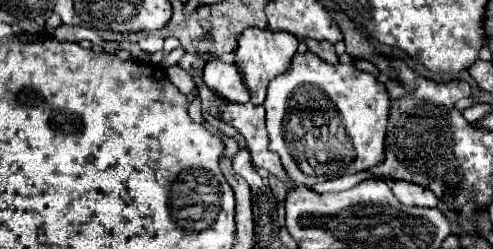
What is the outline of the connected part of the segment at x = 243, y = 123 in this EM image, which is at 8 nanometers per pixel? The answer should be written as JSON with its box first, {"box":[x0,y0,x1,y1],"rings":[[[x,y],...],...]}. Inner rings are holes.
{"box":[197,78,295,188],"rings":[[[197,78],[197,88],[199,88],[199,96],[201,96],[201,102],[203,102],[203,110],[207,112],[219,112],[219,118],[225,122],[229,122],[233,128],[239,130],[239,134],[245,138],[247,142],[247,148],[251,152],[251,162],[257,166],[257,168],[263,168],[267,170],[269,174],[273,174],[275,178],[279,178],[283,184],[287,184],[289,188],[293,188],[295,184],[289,180],[289,176],[285,174],[281,162],[279,162],[279,156],[269,152],[267,150],[267,144],[269,144],[269,138],[267,138],[267,130],[265,130],[265,109],[263,105],[251,104],[233,104],[233,102],[225,102],[221,96],[217,96],[213,90],[209,90],[201,78]]]}

